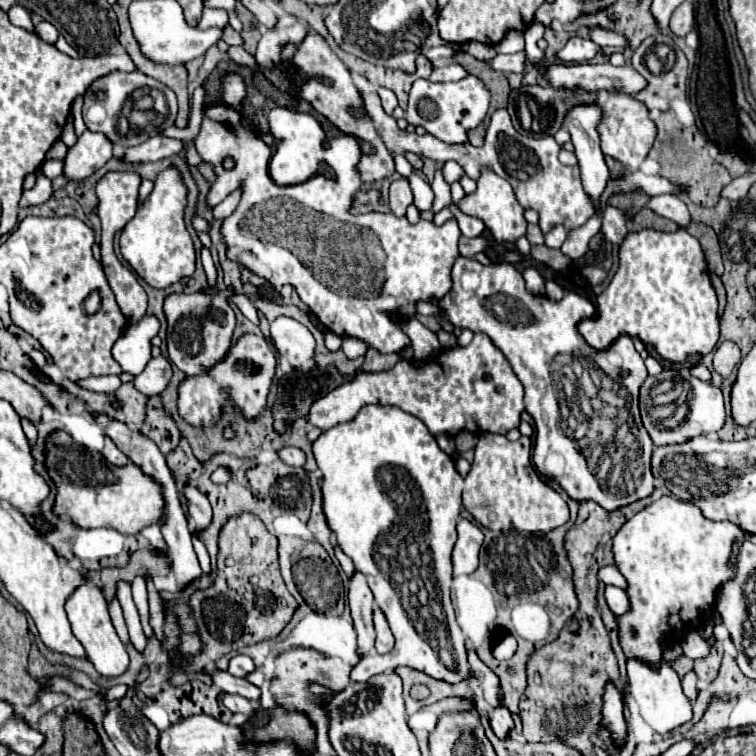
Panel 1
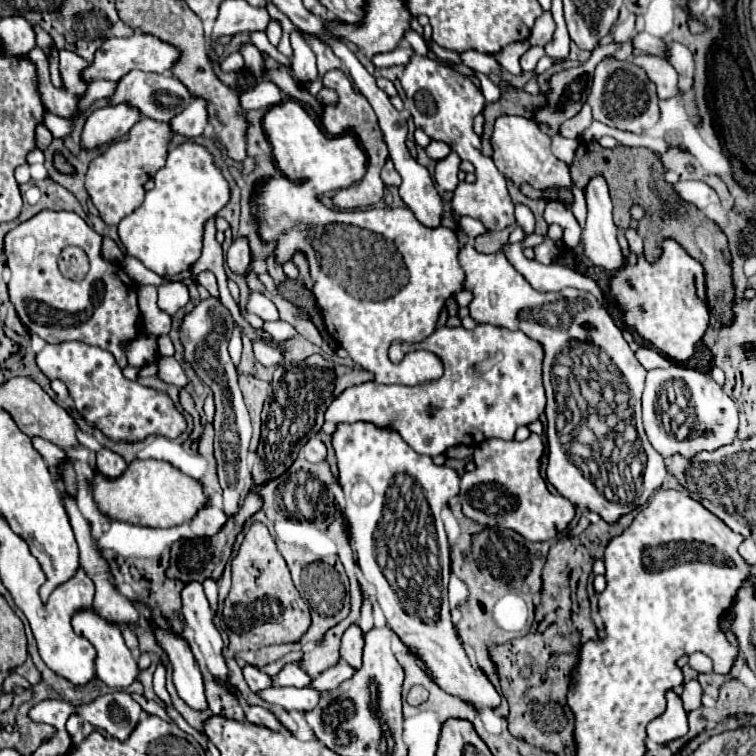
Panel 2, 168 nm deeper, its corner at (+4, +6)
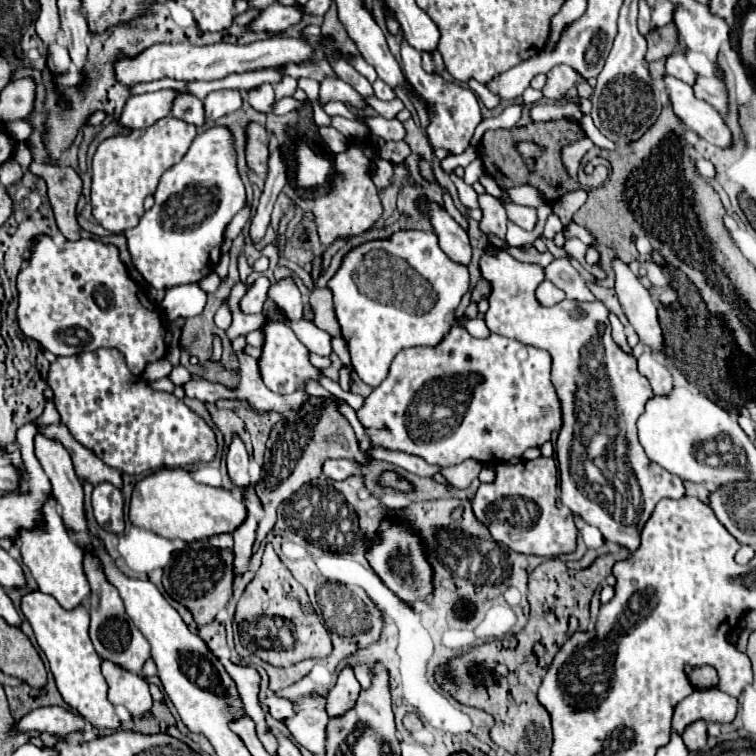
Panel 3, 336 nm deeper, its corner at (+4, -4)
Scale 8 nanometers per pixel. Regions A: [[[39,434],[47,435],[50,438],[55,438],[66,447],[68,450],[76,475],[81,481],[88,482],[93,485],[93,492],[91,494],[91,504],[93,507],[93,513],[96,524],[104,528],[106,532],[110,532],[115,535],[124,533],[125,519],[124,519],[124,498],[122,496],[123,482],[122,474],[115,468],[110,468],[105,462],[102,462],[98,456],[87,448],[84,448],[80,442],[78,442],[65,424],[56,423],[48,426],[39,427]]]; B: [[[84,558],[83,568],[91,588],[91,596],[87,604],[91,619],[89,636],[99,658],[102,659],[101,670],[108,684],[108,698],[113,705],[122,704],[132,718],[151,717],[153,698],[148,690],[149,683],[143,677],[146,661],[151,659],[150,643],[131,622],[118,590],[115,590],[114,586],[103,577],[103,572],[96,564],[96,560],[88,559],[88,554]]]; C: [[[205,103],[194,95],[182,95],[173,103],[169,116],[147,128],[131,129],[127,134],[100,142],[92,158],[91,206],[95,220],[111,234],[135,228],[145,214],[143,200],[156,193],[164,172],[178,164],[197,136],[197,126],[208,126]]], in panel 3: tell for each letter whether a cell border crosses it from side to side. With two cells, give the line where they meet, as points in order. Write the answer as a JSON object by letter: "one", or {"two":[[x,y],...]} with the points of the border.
{"A":{"two":[[93,487],[97,483],[107,481],[121,491]]},"B":{"two":[[102,660],[108,660],[128,672],[137,673],[142,676]]},"C":{"two":[[169,116],[179,117],[196,126]]}}

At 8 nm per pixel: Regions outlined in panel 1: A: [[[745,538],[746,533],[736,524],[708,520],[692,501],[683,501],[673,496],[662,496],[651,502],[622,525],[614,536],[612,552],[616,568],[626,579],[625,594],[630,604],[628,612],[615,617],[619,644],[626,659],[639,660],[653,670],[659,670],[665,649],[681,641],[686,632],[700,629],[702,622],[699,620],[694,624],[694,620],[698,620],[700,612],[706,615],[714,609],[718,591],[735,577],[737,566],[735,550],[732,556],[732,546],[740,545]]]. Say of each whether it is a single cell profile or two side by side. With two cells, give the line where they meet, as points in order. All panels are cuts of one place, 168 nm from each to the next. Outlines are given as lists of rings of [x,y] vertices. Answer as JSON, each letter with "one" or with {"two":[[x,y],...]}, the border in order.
{"A":"one"}

